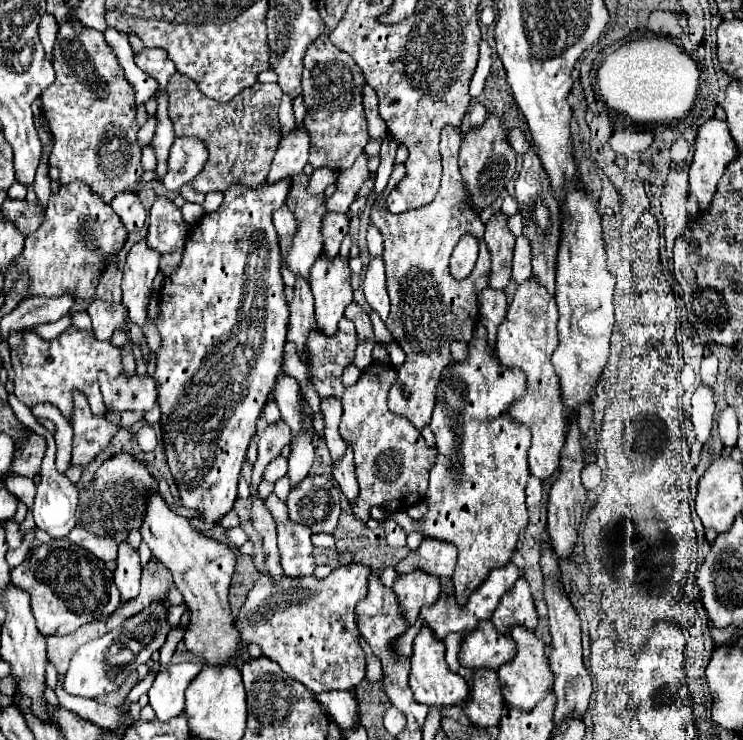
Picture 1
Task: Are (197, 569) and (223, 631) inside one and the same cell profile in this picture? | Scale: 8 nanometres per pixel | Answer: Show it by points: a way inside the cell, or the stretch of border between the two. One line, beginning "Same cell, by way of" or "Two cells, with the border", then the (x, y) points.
Same cell, by way of (213, 600)

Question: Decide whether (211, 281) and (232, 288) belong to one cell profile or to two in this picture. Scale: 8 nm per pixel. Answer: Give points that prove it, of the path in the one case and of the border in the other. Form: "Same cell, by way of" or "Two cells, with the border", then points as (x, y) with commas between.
Same cell, by way of (222, 287)

